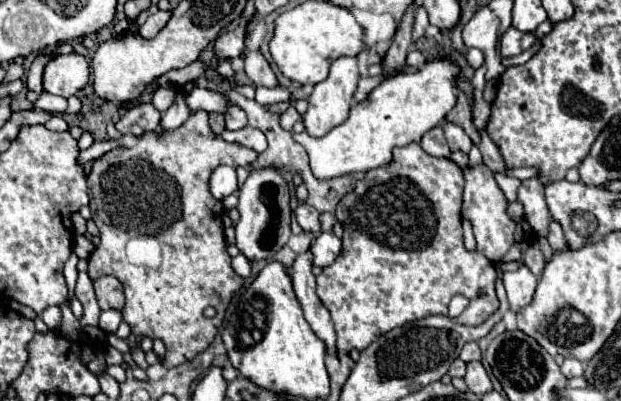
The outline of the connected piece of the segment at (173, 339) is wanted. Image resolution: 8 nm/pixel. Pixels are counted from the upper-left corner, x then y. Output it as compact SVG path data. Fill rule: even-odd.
M198 110L194 112L180 128L168 132L168 130L160 130L160 132L148 132L144 136L140 136L138 144L132 146L132 148L112 148L110 152L106 152L104 156L100 156L98 160L94 160L92 164L92 170L86 178L88 182L88 196L90 196L90 210L92 210L92 220L96 222L98 230L100 230L100 244L94 248L94 252L88 256L88 276L92 280L98 280L100 276L116 276L122 284L124 284L124 294L126 294L126 306L122 310L122 316L124 316L124 322L132 328L132 334L138 336L138 338L160 338L166 346L166 356L164 356L164 366L166 368L174 368L174 366L180 366L184 364L186 360L192 360L196 354L204 352L210 342L214 340L222 320L224 320L224 314L226 314L226 308L232 300L232 296L242 288L244 280L232 270L230 266L230 256L226 252L226 242L224 242L224 224L222 224L222 216L224 216L224 206L222 202L218 202L210 190L208 190L208 178L212 174L214 168L218 168L220 164L228 164L232 168L236 166L248 166L252 162L256 162L256 152L242 146L242 144L234 144L234 142L224 142L222 138L218 138L212 128L208 126L208 112L204 110ZM206 306L214 306L216 308L216 316L214 318L204 318L204 308Z

